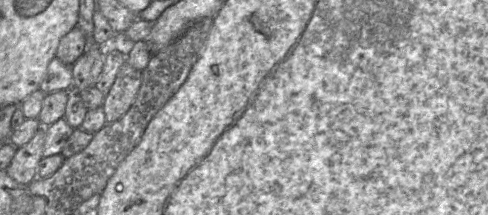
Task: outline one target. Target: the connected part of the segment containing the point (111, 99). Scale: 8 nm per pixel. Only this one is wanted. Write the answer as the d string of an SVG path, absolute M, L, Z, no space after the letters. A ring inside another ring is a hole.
M127 62L120 67L102 106L108 123L118 120L128 111L136 99L141 82L142 71Z

